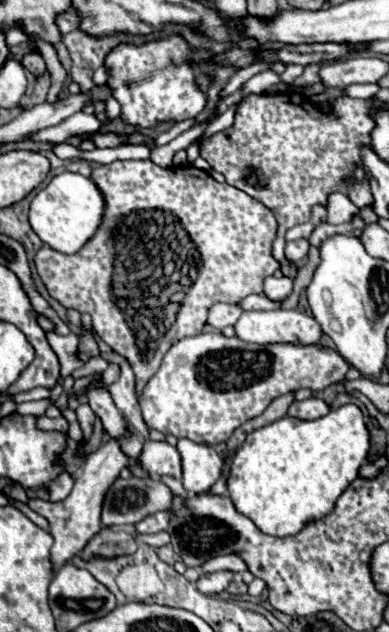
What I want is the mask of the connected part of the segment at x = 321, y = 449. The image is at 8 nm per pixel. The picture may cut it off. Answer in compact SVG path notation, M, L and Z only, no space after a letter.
M346 404L330 410L324 418L296 420L280 418L264 428L250 432L244 444L234 454L234 464L228 478L228 494L234 508L248 516L262 532L284 538L300 532L306 524L328 516L342 492L358 478L360 466L368 456L368 428L356 404Z

